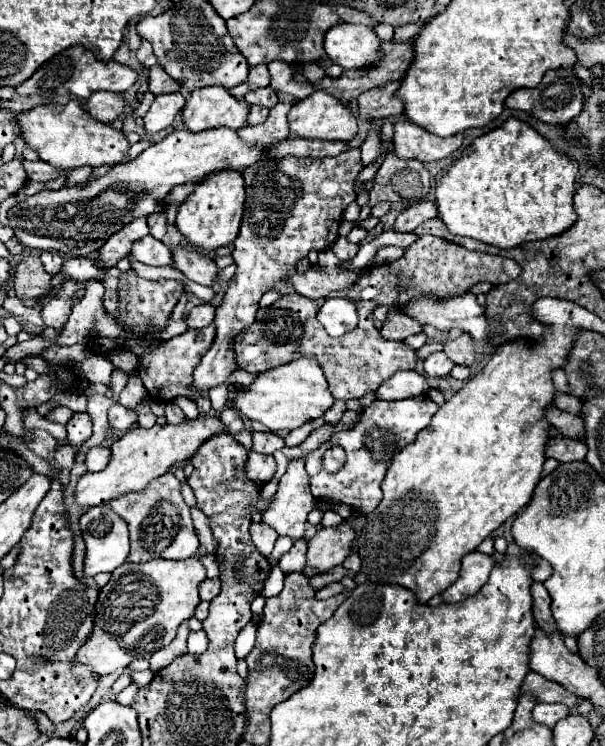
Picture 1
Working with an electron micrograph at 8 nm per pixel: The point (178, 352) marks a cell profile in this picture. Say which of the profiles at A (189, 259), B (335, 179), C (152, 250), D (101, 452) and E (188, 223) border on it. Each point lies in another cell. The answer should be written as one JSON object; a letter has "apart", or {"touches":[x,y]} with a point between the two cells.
{"A":"apart","B":{"touches":[201,358]},"C":"apart","D":"apart","E":"apart"}

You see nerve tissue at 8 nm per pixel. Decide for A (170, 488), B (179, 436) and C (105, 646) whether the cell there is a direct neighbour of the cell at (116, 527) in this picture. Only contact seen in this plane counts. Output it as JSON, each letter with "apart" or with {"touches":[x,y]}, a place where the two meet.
{"A":{"touches":[127,528]},"B":{"touches":[97,505]},"C":{"touches":[119,566]}}

